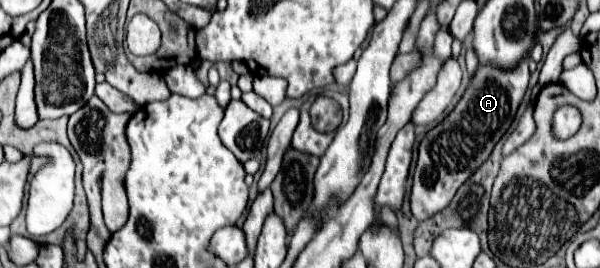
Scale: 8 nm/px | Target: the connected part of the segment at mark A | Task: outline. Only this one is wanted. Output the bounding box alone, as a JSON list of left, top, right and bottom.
[411,65,529,221]

